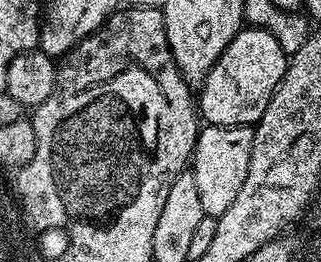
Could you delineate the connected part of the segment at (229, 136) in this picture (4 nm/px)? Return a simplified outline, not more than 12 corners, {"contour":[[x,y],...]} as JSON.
{"contour":[[253,127],[198,130],[191,170],[206,216],[227,213]]}

